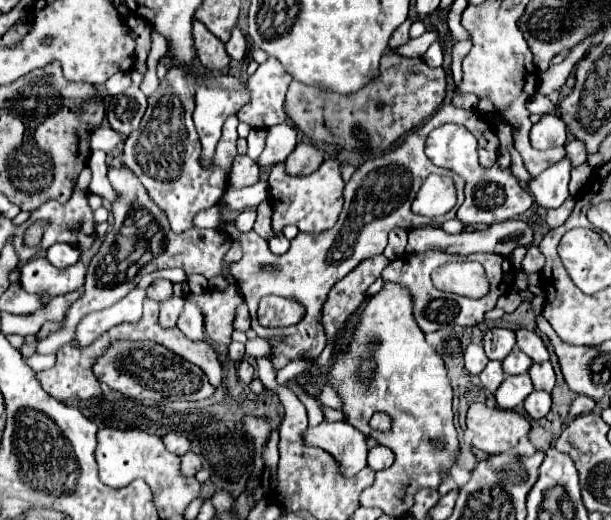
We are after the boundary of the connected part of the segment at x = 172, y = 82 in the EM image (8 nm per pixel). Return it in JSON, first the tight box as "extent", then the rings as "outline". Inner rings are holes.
{"extent":[122,66,238,234],"outline":[[[172,66],[158,90],[148,98],[148,110],[138,130],[134,130],[124,142],[122,162],[140,178],[144,188],[156,206],[166,212],[170,228],[182,234],[194,228],[194,216],[212,208],[224,194],[226,170],[236,156],[236,126],[238,118],[230,116],[222,128],[222,138],[216,148],[214,168],[204,170],[200,166],[200,142],[192,122],[194,112],[194,80],[182,66]]]}

